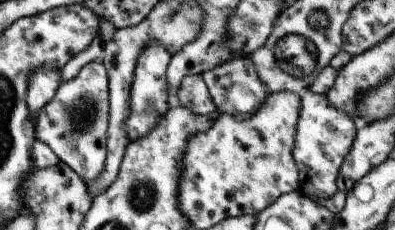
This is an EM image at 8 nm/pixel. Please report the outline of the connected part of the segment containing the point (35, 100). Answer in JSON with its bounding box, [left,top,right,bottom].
[25,67,60,116]

